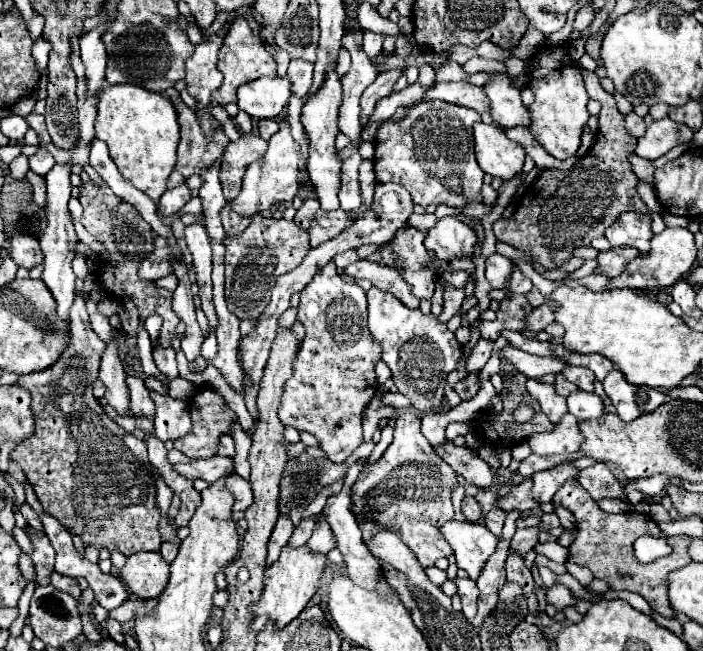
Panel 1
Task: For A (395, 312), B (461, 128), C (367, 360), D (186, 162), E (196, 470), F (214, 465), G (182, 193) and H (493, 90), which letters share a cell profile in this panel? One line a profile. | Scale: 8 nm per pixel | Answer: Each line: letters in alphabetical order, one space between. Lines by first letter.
A
B
C
D
E F
G
H

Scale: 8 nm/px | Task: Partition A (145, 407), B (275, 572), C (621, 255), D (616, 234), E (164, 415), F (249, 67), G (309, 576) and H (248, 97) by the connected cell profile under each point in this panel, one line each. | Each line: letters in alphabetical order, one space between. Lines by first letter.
A
B G
C
D
E
F
H

